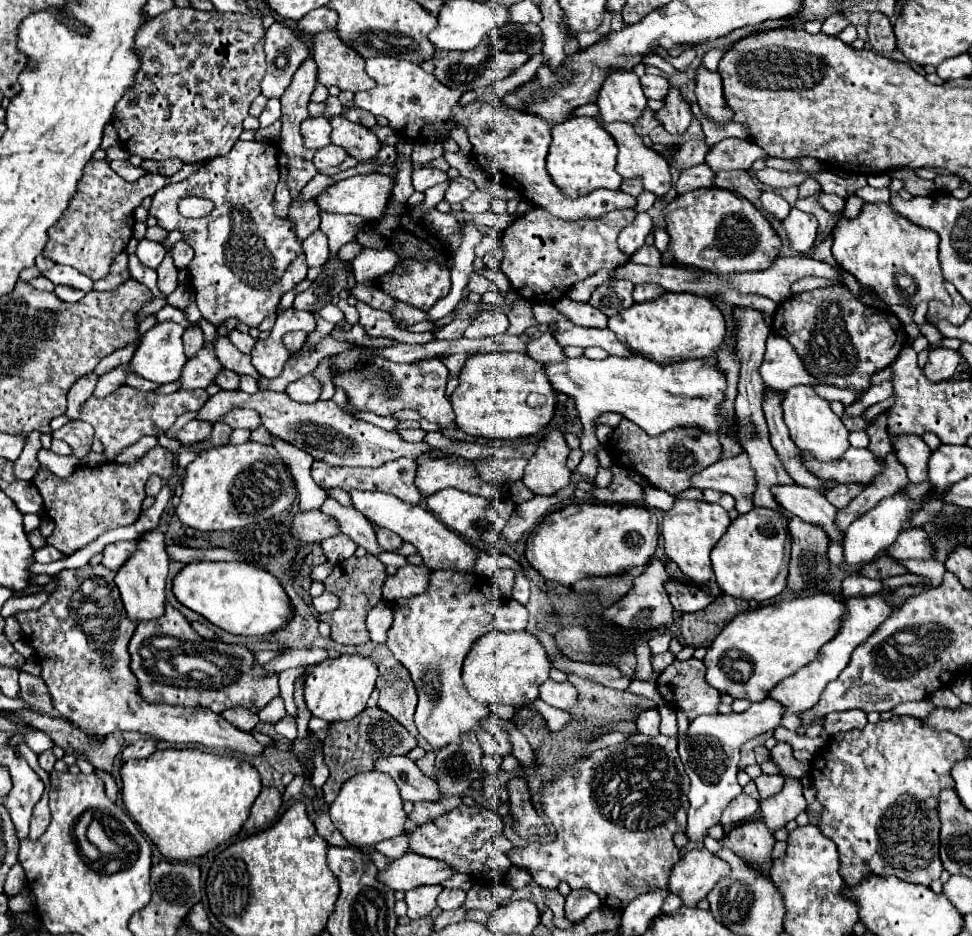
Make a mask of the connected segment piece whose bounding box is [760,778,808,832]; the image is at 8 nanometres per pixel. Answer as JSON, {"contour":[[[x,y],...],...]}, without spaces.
{"contour":[[[786,778],[784,788],[780,794],[760,800],[760,812],[762,812],[762,822],[770,832],[776,832],[786,826],[786,822],[794,820],[804,808],[806,800],[802,796],[802,780],[798,778]]]}

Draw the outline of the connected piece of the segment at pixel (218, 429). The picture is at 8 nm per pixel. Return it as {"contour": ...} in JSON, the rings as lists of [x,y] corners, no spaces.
{"contour":[[[216,422],[216,424],[214,424],[214,432],[212,432],[212,436],[210,436],[212,446],[226,444],[230,432],[232,432],[232,428],[228,428],[228,424],[224,424],[224,422]]]}

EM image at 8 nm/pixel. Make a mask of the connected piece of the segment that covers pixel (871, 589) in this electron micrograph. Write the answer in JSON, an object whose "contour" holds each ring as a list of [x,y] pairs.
{"contour":[[[852,574],[842,582],[844,598],[866,596],[866,594],[874,594],[874,592],[880,592],[880,590],[884,590],[880,580],[870,580],[870,578],[862,576],[862,574]]]}

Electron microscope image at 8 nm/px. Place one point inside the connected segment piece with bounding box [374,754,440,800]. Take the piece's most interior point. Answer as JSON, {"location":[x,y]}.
{"location":[413,785]}

